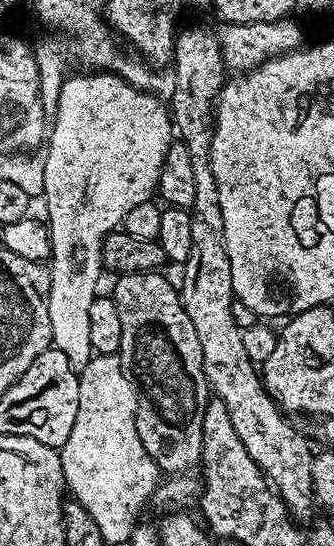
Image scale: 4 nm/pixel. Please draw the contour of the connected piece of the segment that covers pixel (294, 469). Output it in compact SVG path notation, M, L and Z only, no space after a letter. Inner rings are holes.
M200 26L181 29L175 37L172 65L176 69L177 83L168 108L181 143L188 146L192 174L196 181L196 198L189 211L192 246L182 268L184 276L179 296L200 339L205 378L213 395L228 408L236 434L273 487L281 492L289 513L295 519L305 520L313 514L316 504L312 480L314 452L310 450L307 440L282 416L284 414L277 401L265 389L256 364L244 348L243 329L236 326L235 318L232 317L231 304L236 298L236 268L224 238L222 193L216 184L213 155L216 103L226 85L221 39Z

